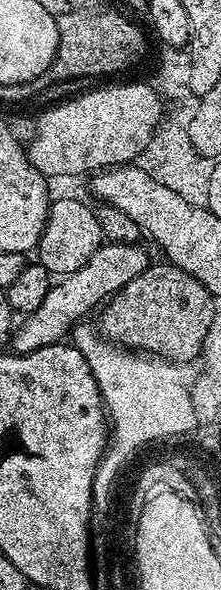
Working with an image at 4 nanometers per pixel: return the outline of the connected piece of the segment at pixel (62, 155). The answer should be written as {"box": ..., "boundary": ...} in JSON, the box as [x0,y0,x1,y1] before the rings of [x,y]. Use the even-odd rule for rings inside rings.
{"box":[28,81,164,177],"boundary":[[[140,81],[98,87],[48,108],[38,119],[34,140],[28,143],[30,164],[47,177],[89,176],[108,167],[133,164],[148,141],[152,141],[154,130],[164,118],[148,86],[149,82]]]}

